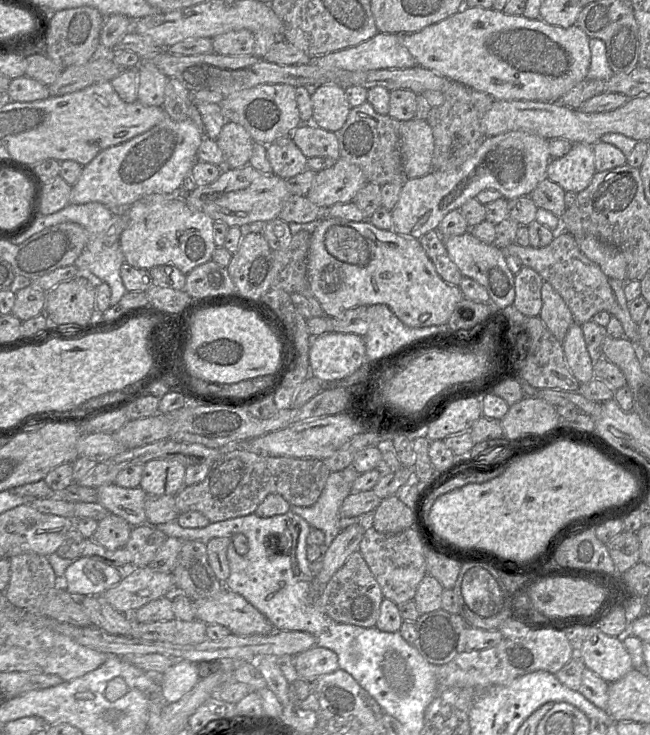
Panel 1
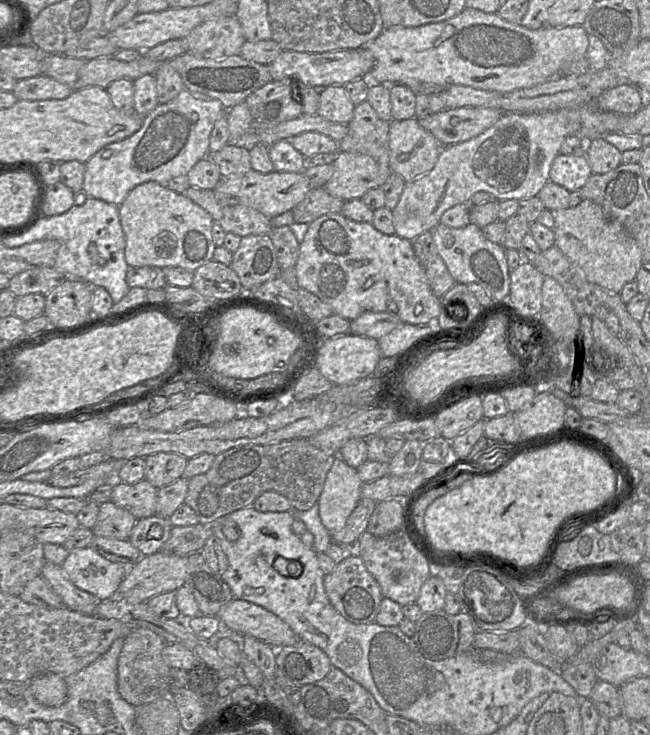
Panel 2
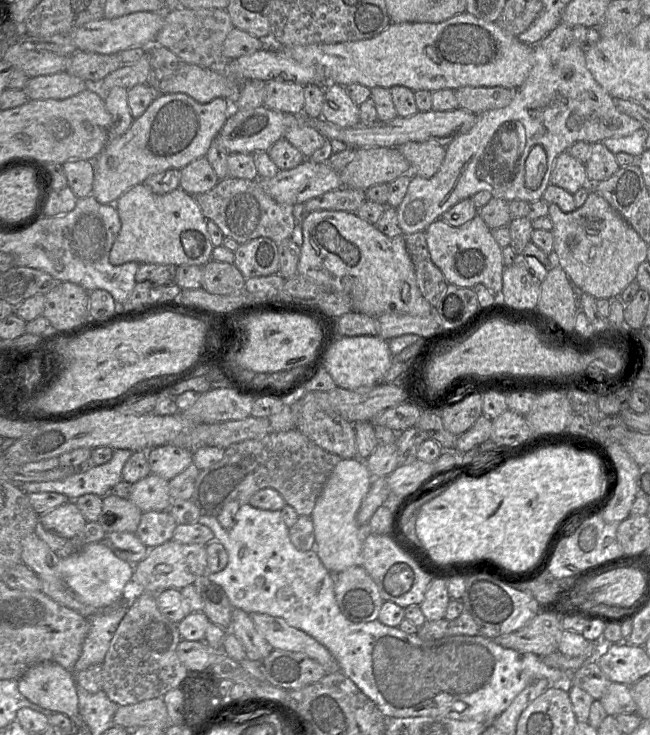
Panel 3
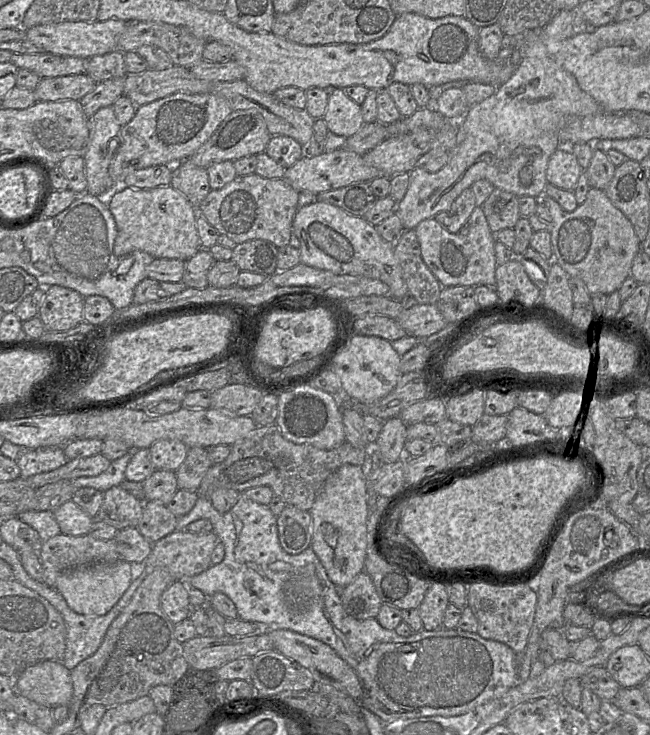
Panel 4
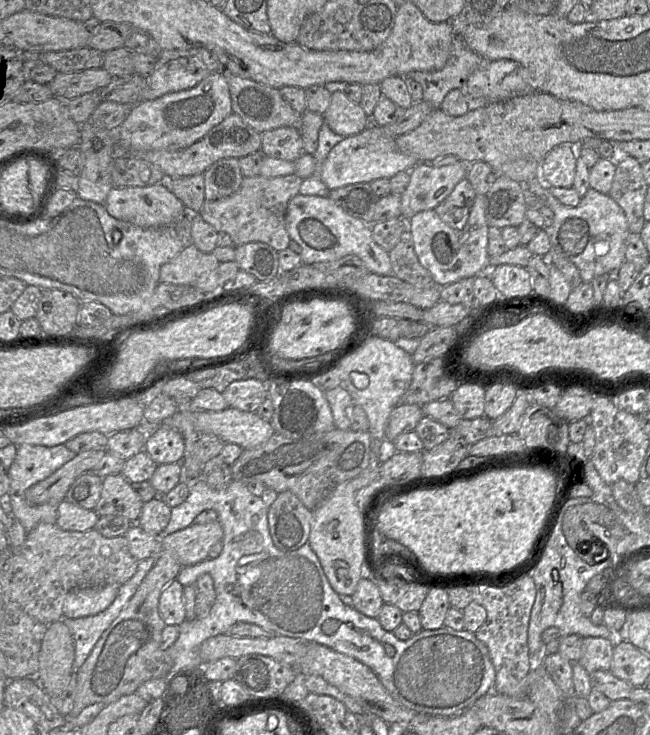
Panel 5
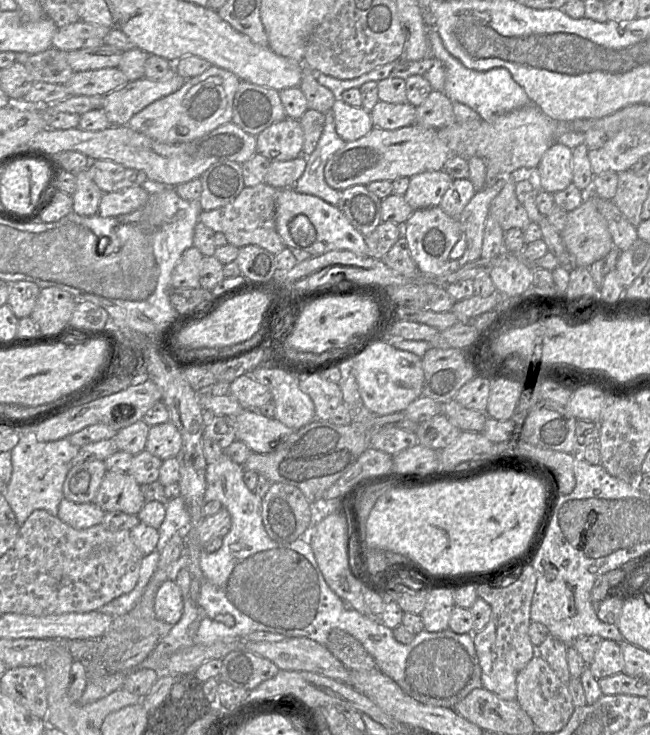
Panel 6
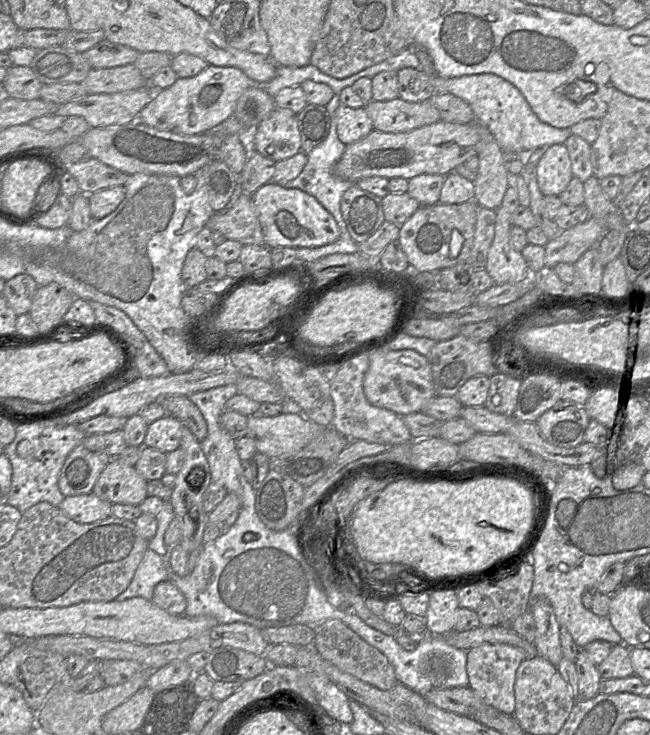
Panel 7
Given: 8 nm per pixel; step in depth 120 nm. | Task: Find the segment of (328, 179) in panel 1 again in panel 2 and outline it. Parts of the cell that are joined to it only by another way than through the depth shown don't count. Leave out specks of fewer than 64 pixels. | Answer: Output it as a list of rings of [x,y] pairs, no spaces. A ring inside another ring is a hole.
[[[338,151],[333,167],[333,175],[324,188],[331,196],[343,201],[361,199],[368,190],[382,187],[392,173],[390,167],[383,169],[371,156],[344,151]]]

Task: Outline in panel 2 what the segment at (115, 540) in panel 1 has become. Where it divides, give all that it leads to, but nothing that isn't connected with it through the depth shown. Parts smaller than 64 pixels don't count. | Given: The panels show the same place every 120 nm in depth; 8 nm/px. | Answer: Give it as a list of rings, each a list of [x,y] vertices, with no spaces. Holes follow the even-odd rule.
[[[112,501],[99,505],[98,519],[92,531],[95,537],[128,539],[137,519]]]

